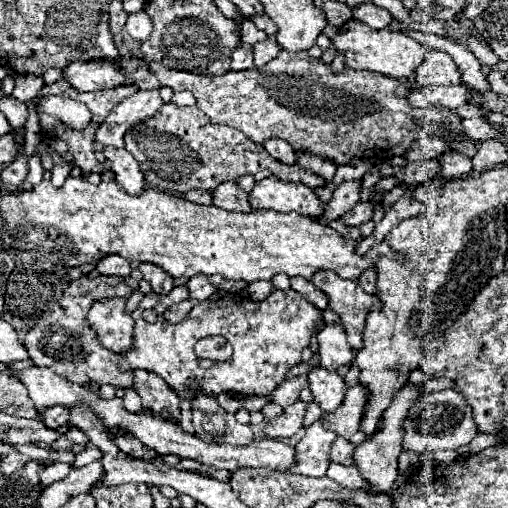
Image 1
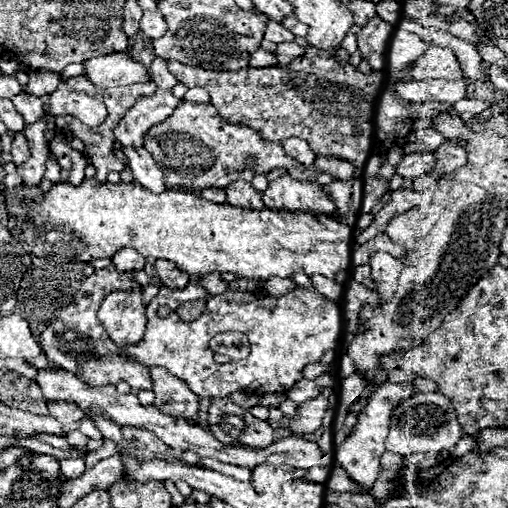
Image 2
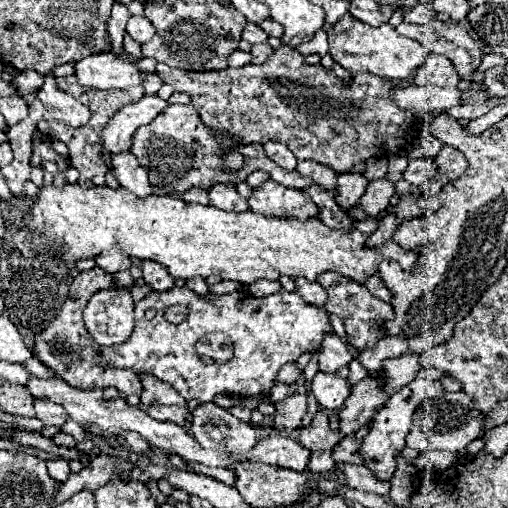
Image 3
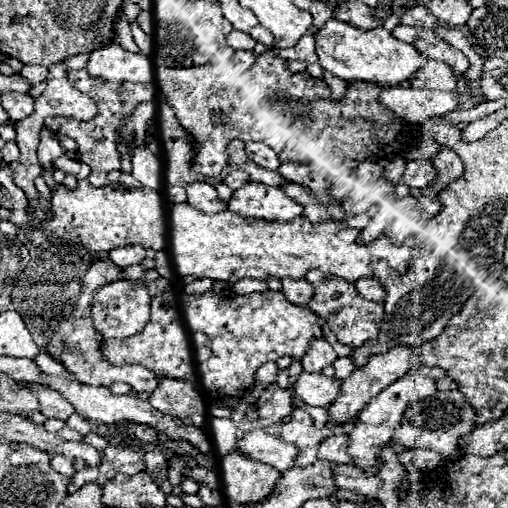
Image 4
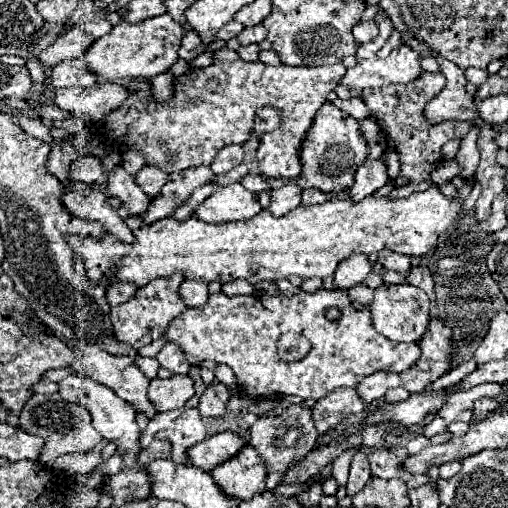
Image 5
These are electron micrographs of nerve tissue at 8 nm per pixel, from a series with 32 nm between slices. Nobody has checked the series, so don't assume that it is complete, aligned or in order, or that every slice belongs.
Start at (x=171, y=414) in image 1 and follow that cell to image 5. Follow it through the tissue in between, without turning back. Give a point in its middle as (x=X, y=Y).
(x=344, y=403)

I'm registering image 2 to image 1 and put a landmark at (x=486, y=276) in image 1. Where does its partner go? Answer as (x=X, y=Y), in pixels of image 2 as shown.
(x=478, y=268)

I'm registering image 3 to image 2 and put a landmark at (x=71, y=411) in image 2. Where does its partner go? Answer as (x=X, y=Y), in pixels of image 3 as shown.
(x=58, y=414)

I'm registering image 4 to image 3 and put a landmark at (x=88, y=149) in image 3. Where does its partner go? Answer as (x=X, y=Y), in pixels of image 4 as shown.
(x=99, y=144)

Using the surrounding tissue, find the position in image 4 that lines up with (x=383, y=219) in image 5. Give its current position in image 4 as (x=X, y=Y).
(x=139, y=213)

